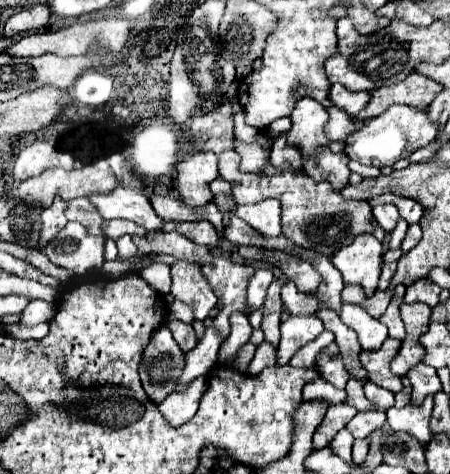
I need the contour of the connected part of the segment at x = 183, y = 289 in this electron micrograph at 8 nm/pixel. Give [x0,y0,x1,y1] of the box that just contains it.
[172,260,218,320]

